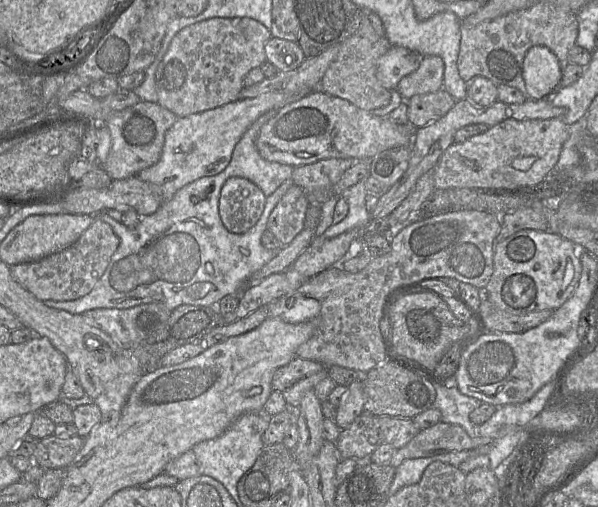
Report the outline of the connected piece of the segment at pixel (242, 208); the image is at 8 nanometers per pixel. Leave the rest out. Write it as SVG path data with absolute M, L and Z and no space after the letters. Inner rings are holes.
M245 178L227 179L219 198L219 215L224 227L234 234L247 232L260 219L266 198L257 185Z

